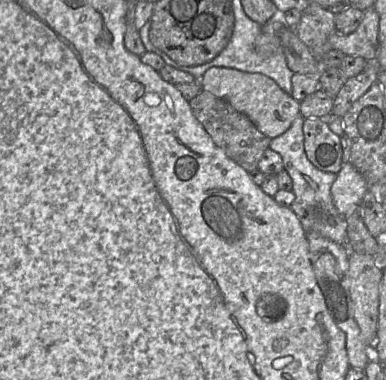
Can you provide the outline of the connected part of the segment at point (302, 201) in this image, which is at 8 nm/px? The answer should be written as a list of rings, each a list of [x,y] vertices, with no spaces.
[[[299,115],[286,132],[271,139],[269,148],[281,155],[284,169],[292,179],[295,199],[290,208],[300,220],[305,232],[316,232],[341,246],[346,246],[346,216],[337,210],[330,192],[337,174],[321,171],[308,160],[304,149],[304,119]]]

